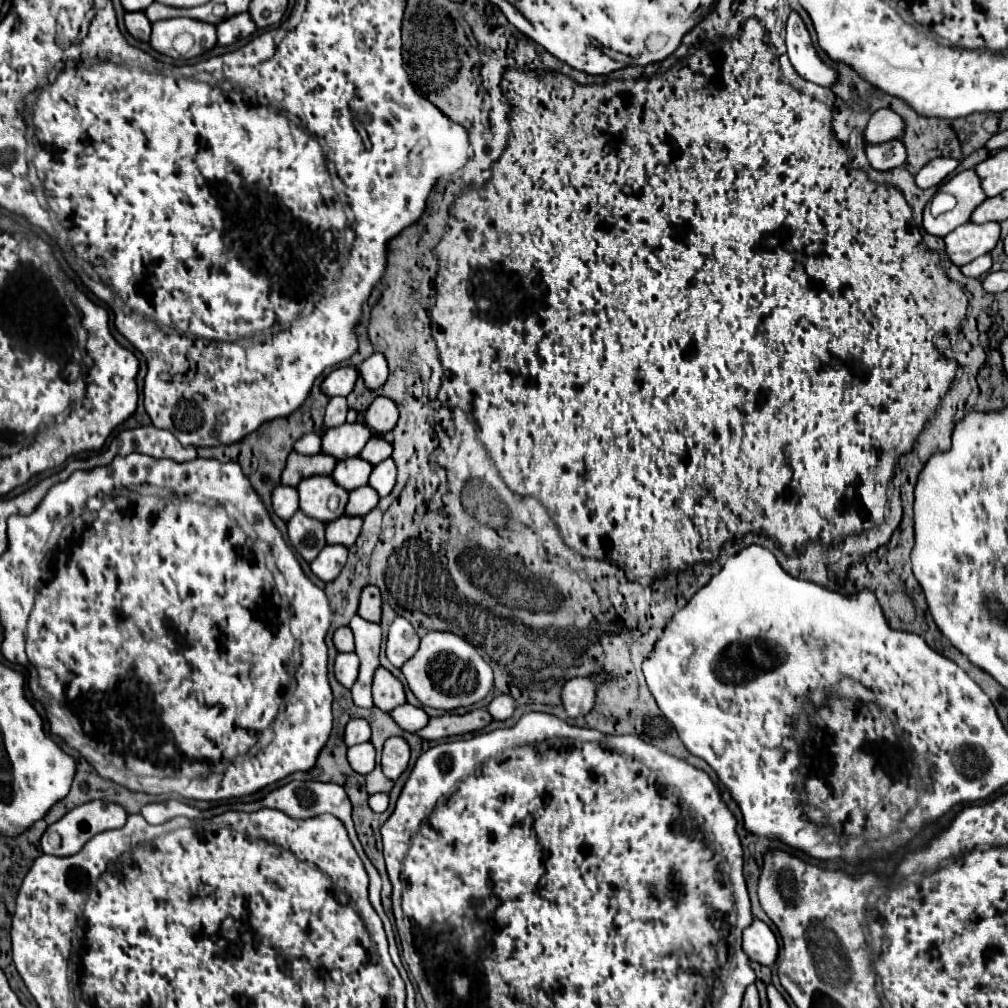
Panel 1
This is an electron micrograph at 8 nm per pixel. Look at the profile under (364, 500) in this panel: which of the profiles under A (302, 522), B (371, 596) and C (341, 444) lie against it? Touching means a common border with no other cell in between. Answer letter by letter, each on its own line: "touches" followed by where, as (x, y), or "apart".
A: apart
B: apart
C: apart

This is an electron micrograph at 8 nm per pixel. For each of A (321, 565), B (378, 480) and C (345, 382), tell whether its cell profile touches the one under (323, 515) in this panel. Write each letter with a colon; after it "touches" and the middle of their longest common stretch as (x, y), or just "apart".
A: apart
B: apart
C: apart

